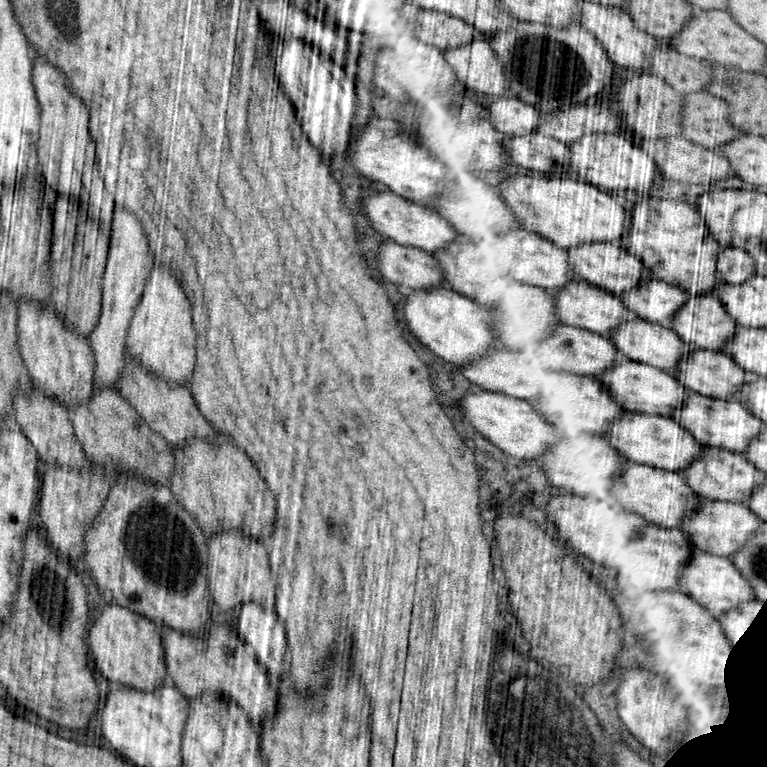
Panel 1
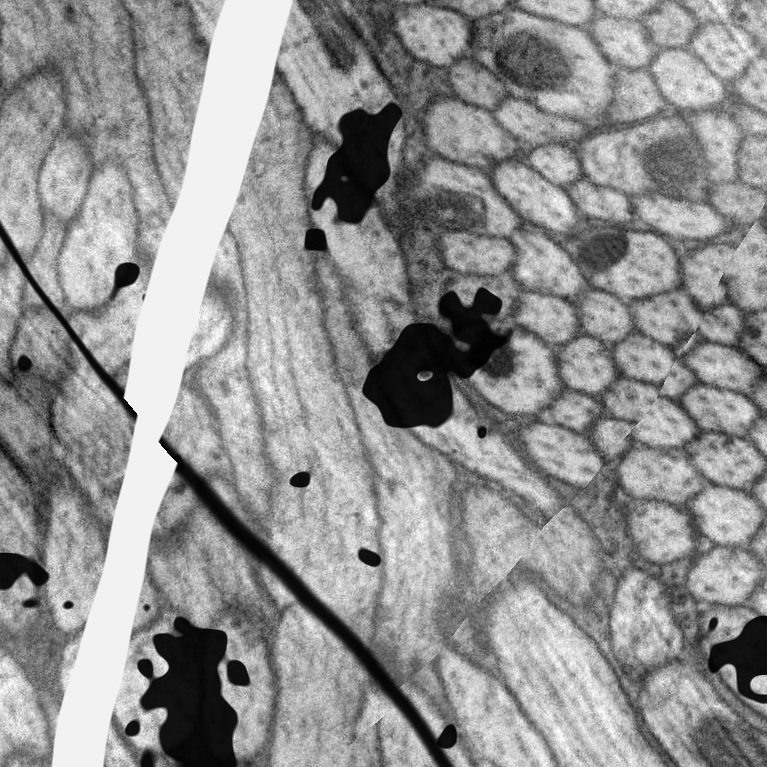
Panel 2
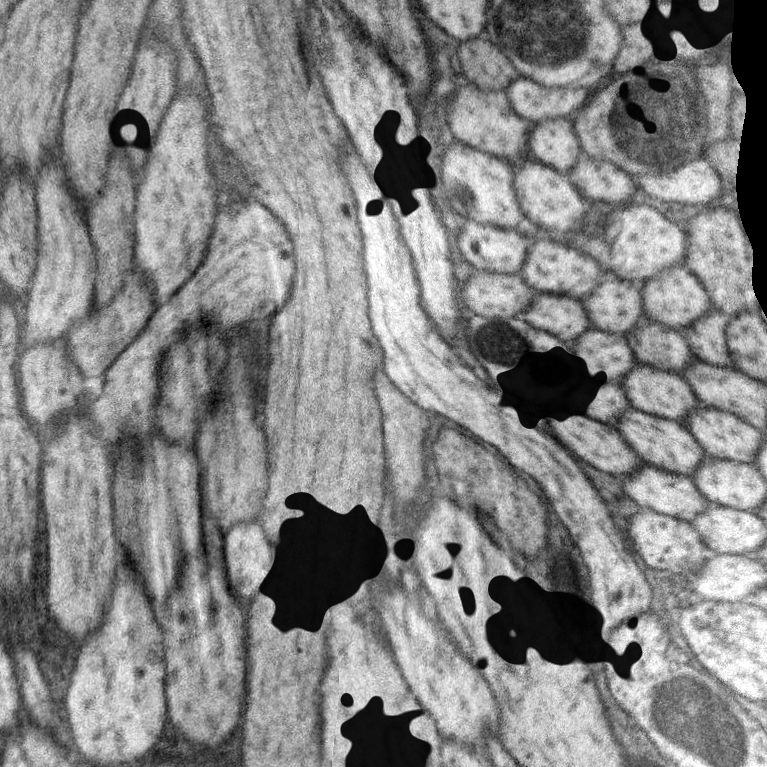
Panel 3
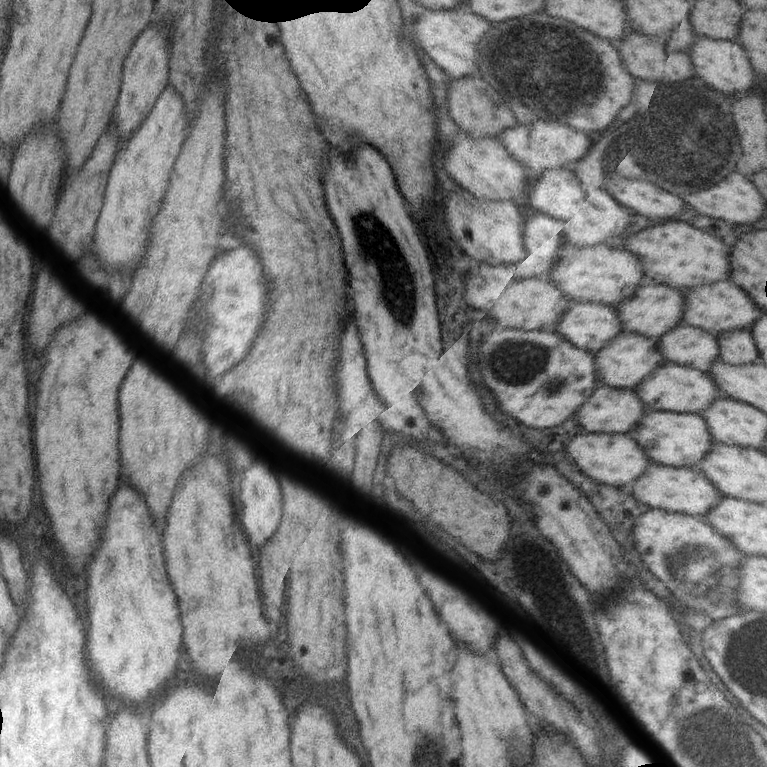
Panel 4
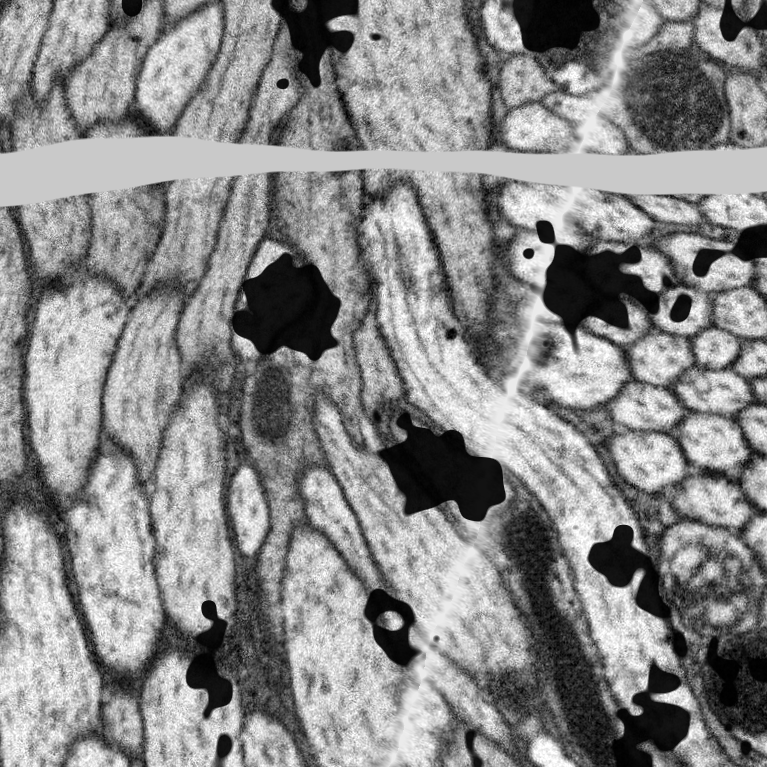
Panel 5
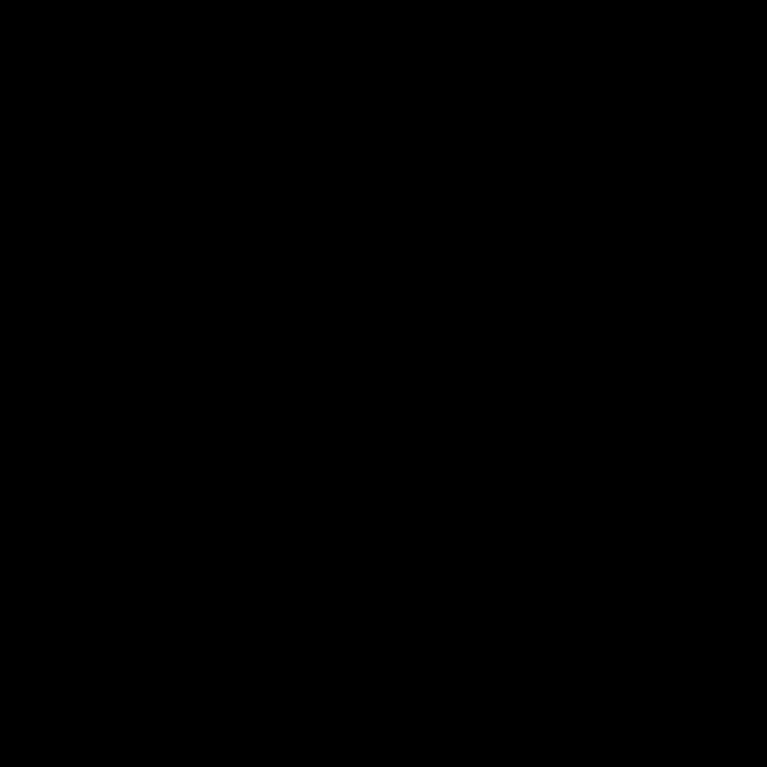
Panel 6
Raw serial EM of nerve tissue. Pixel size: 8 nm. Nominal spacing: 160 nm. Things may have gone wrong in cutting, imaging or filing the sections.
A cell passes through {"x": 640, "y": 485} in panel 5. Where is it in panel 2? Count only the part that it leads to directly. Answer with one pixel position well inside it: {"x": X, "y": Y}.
{"x": 557, "y": 451}

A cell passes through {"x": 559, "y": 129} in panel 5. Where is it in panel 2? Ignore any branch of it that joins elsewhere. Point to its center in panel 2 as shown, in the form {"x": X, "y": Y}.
{"x": 453, "y": 129}

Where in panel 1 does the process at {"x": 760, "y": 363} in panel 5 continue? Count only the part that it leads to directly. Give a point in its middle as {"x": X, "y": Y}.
{"x": 657, "y": 302}

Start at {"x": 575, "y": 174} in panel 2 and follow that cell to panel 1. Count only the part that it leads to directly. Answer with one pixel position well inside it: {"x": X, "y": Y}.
{"x": 512, "y": 118}

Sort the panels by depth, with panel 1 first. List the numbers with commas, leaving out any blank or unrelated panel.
1, 2, 3, 4, 5

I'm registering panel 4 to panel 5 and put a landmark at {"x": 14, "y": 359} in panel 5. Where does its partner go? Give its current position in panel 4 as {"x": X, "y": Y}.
{"x": 27, "y": 353}

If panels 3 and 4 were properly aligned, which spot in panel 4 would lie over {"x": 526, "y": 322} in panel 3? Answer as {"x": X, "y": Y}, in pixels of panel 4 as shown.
{"x": 526, "y": 330}

